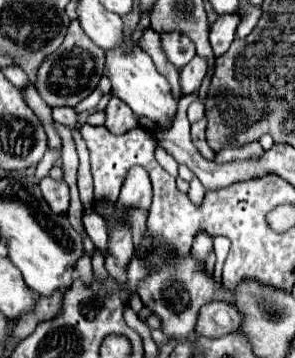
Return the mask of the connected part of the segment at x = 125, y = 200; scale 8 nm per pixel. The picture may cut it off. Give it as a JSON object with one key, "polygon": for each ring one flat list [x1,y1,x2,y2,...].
{"polygon":[[133,166,127,172,117,204,123,208,143,208,143,210,151,206,151,180,147,170,143,170,141,166]]}

